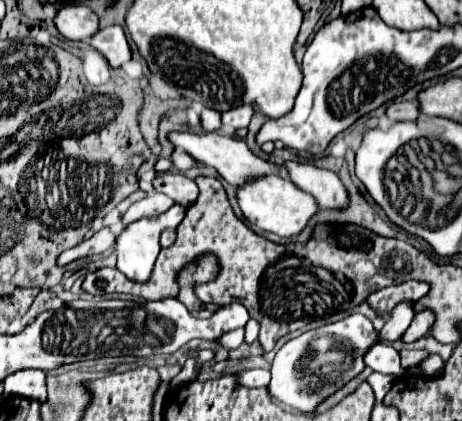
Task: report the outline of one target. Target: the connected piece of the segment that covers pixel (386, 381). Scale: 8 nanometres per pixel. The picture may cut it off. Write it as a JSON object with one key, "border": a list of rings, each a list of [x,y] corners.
{"border":[[[370,374],[368,378],[368,384],[372,386],[374,394],[376,394],[376,400],[382,400],[390,390],[392,390],[392,384],[394,384],[394,378],[392,376],[386,376],[384,374]]]}

